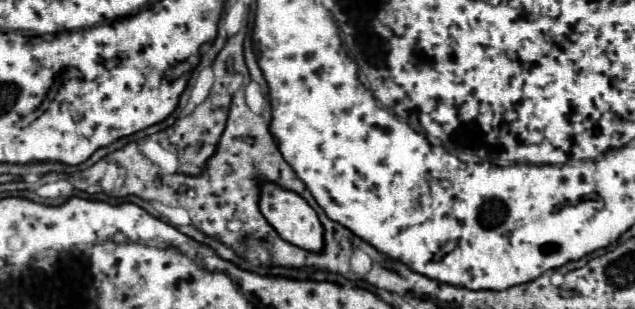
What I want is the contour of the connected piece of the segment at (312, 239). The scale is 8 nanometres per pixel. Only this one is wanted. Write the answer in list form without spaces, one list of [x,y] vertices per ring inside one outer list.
[[[263,184],[263,192],[259,192],[259,210],[267,216],[267,222],[279,232],[279,236],[299,248],[321,252],[323,248],[323,226],[317,218],[317,212],[295,192],[279,188],[279,184]]]

